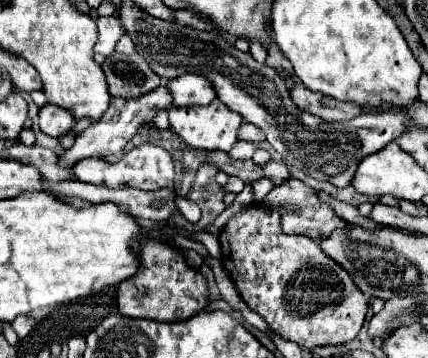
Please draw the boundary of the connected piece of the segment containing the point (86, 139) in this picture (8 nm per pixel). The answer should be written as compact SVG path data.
M157 87L157 91L149 91L149 95L141 95L141 99L121 99L115 97L109 103L109 109L105 115L95 123L89 125L83 133L77 135L75 145L67 149L67 153L61 157L61 167L73 167L77 161L87 157L105 157L105 155L117 155L123 151L123 147L133 139L137 133L137 123L145 123L145 119L153 119L157 111L169 109L173 105L173 97L169 95L167 87Z

